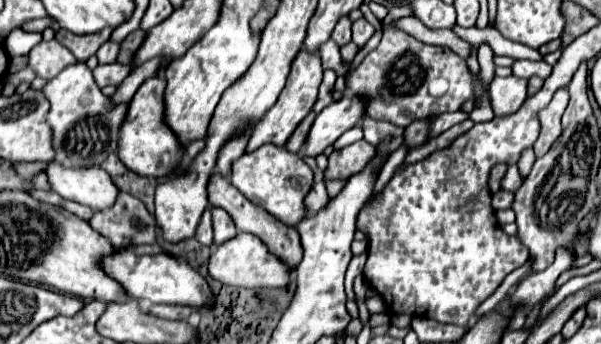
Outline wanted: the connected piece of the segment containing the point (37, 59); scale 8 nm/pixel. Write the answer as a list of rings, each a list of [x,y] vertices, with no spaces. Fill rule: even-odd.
[[[42,41],[26,57],[28,67],[36,73],[36,77],[42,77],[46,81],[54,79],[62,69],[76,63],[74,55],[56,41]]]

